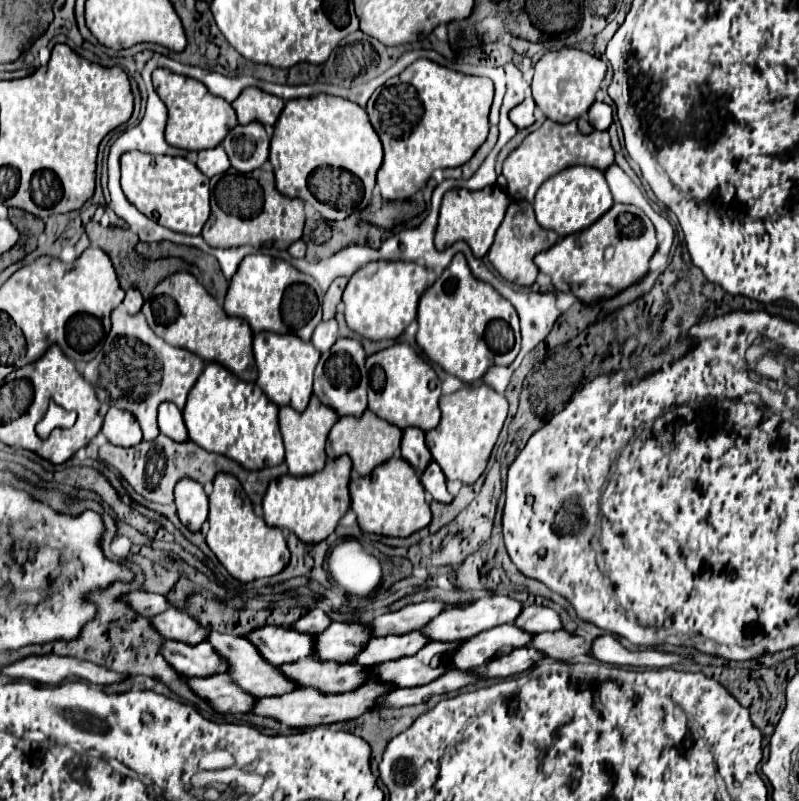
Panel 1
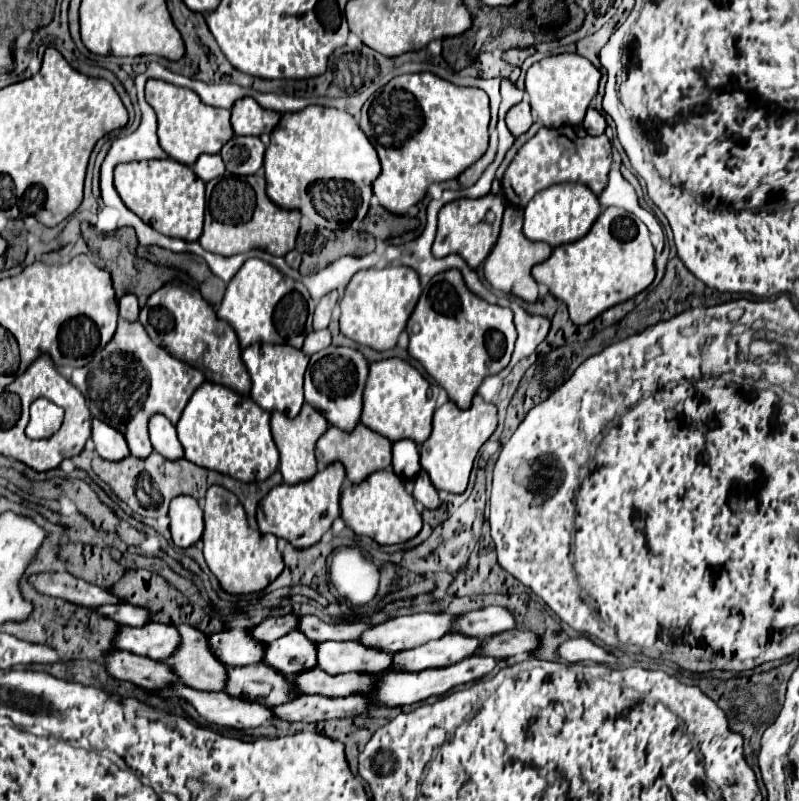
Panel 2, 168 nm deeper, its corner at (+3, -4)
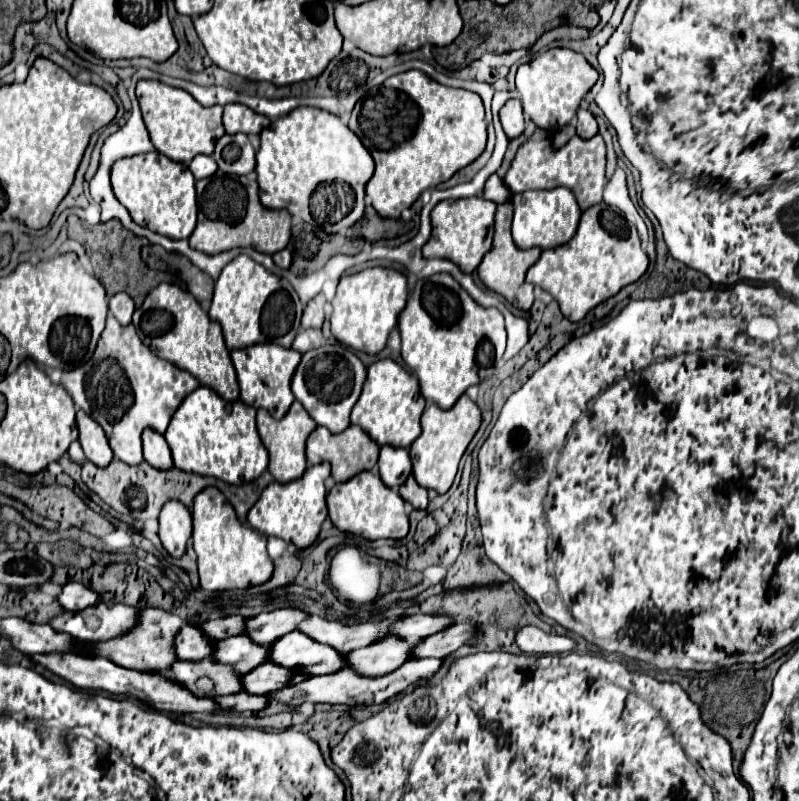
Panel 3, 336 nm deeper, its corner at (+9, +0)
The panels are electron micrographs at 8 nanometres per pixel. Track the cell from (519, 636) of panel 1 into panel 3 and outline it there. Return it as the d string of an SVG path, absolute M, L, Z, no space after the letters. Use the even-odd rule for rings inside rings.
M395 636L381 640L379 644L371 644L369 648L359 648L347 654L347 662L363 676L383 676L387 672L397 670L405 660L411 660L409 648L417 642L401 642Z

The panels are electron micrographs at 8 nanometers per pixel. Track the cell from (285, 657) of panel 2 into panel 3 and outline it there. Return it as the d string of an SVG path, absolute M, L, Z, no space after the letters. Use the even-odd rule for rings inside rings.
M247 634L231 636L217 642L213 658L221 664L231 664L237 672L245 674L257 668L257 664L265 664L269 660L269 646L253 642Z

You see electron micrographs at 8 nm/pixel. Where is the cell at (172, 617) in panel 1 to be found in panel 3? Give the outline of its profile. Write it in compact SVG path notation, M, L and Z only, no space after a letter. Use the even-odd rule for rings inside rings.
M69 582L69 584L63 586L59 602L61 602L61 606L65 610L79 612L81 608L87 608L89 604L97 604L101 600L99 600L99 594L93 592L93 590L89 590L87 586L83 586L79 582Z

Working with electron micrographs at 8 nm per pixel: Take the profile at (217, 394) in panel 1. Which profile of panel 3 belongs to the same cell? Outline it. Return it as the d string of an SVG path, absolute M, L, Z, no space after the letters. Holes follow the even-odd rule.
M199 386L193 390L181 402L165 432L175 468L215 476L229 484L245 484L259 478L269 464L269 454L259 438L255 412L255 408L241 404L241 400L221 400L221 396L217 396L217 392L213 392L209 386Z

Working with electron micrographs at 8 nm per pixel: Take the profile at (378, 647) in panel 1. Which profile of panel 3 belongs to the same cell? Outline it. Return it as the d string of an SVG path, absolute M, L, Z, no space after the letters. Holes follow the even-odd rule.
M297 630L273 642L273 652L269 660L309 676L321 676L329 672L339 672L339 668L347 668L347 660L341 652Z

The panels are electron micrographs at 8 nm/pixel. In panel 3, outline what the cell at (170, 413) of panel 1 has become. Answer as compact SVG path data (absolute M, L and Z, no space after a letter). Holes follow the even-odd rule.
M153 428L143 432L143 456L153 468L173 468L173 458L165 436Z

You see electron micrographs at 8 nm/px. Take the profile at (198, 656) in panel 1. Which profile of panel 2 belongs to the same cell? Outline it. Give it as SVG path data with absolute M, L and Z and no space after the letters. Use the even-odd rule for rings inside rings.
M147 622L141 628L119 626L119 632L111 640L119 650L127 650L137 656L147 656L151 660L161 660L179 644L179 632L173 624Z

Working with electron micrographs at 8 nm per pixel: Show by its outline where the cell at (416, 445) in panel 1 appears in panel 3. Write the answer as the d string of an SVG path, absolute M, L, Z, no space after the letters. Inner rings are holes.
M389 444L381 446L379 474L389 488L397 490L397 486L401 486L411 474L411 468L411 456L407 448L393 448Z

